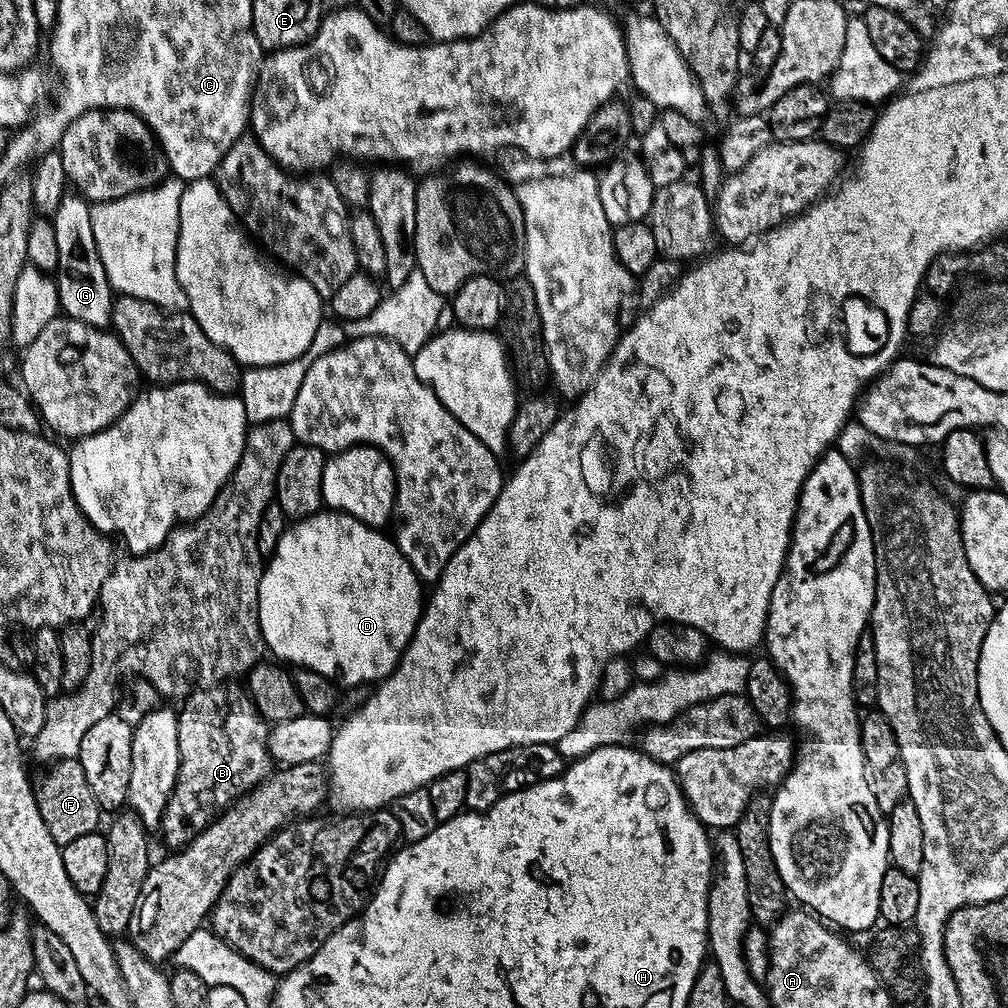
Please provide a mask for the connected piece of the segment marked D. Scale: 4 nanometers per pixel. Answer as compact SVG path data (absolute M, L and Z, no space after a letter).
M335 510L315 512L312 516L306 517L305 520L297 520L291 526L285 527L276 551L271 553L270 559L265 563L264 573L258 586L260 638L263 647L267 651L269 648L277 656L273 656L277 661L309 668L340 686L343 684L368 684L371 680L380 682L383 681L384 677L392 674L396 665L400 663L401 656L404 655L404 649L412 640L412 635L416 632L416 623L420 621L422 615L422 596L420 600L422 581L410 566L408 559L401 554L395 539L388 537L387 540L380 532L383 531L364 524L361 520L355 520L353 516L347 516L344 512Z

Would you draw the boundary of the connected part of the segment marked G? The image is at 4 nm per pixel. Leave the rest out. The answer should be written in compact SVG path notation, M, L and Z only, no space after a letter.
M66 194L62 202L58 202L58 210L50 217L54 226L54 242L58 242L58 266L54 279L60 299L60 312L63 315L74 318L78 322L86 322L86 326L107 329L112 322L114 293L111 282L106 278L106 266L102 266L102 258L94 242L94 226L90 222L91 213L89 201L79 194Z

